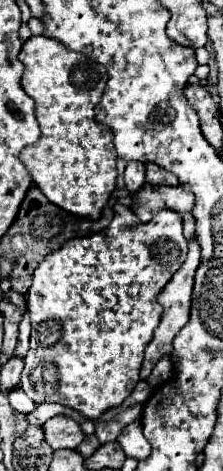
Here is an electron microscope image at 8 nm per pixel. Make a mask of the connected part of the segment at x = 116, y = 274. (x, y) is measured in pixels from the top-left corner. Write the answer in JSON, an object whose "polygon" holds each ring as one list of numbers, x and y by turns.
{"polygon":[[114,207,113,210,114,217,107,229,67,241,61,249,45,257,35,269,33,285,27,291,33,329,21,387,35,403,61,403,89,419,97,419,103,411,119,407,139,383,145,347,163,313,157,295,183,265,187,255,183,219,179,213,163,209,149,223,141,223,132,212,130,217,122,218]]}

